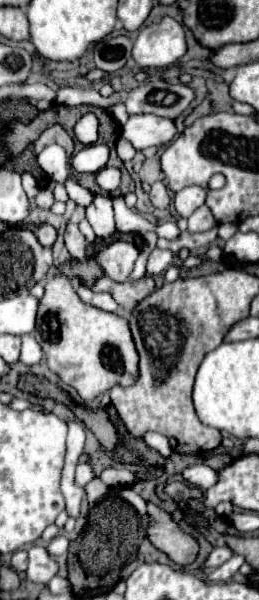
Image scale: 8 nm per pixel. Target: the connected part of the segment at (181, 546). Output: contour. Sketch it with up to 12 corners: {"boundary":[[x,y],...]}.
{"boundary":[[149,504],[151,544],[175,564],[191,564],[197,540],[171,514]]}

